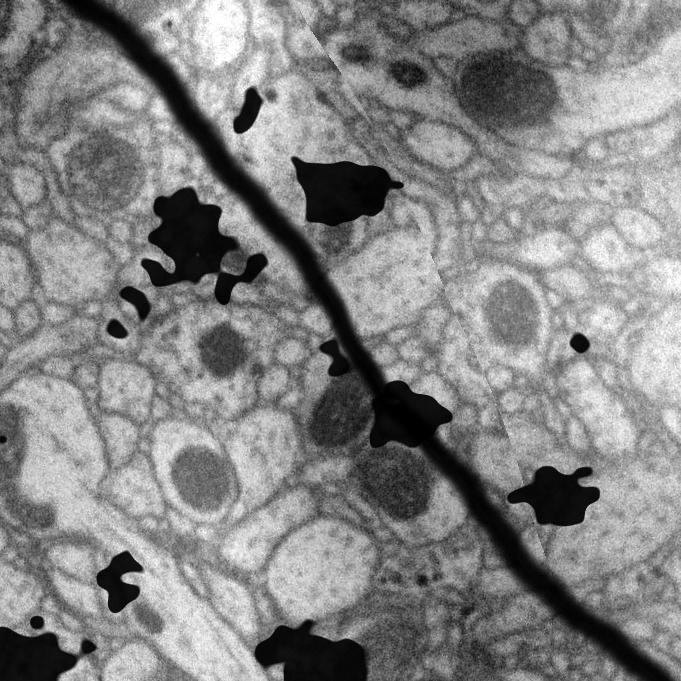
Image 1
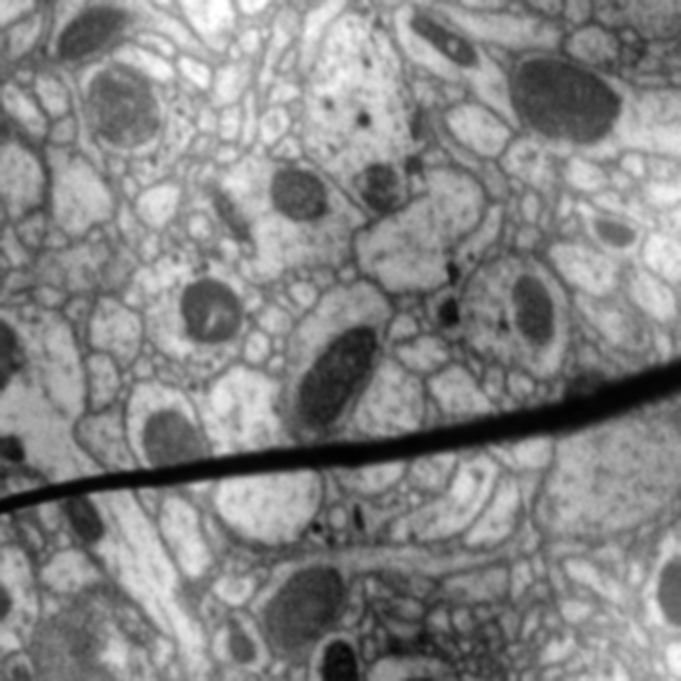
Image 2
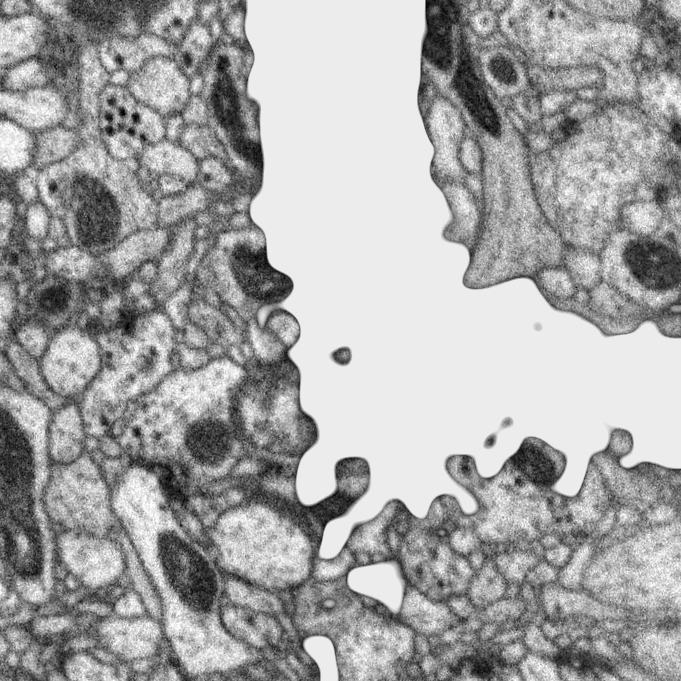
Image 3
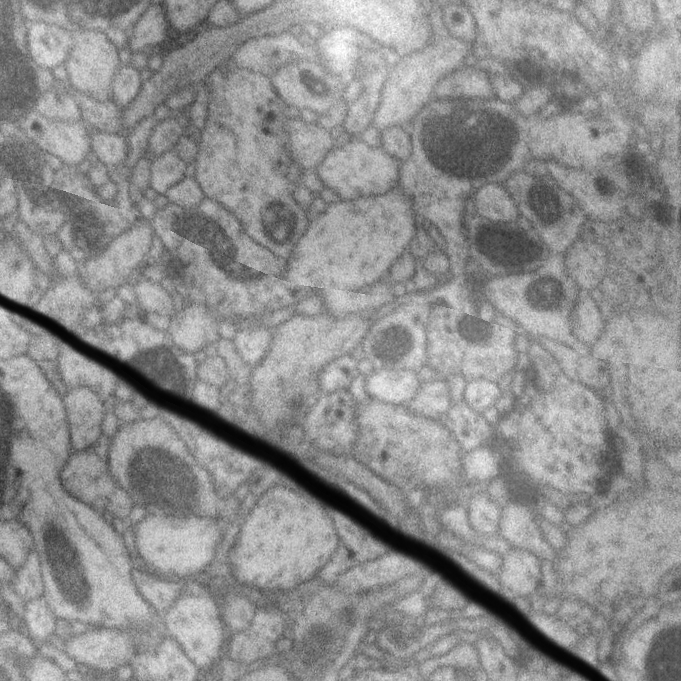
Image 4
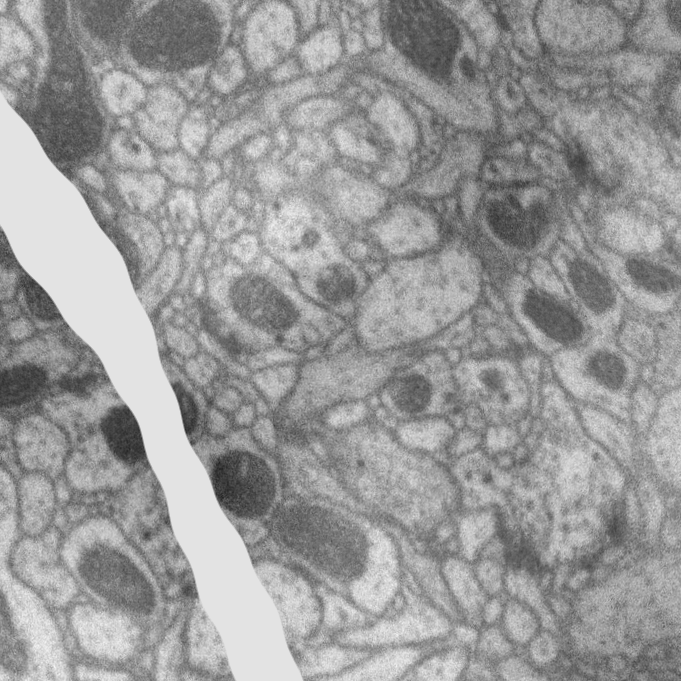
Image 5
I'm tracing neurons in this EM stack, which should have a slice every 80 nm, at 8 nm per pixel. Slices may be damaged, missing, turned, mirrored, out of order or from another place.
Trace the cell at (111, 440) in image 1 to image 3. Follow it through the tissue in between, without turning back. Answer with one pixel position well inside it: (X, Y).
(66, 438)

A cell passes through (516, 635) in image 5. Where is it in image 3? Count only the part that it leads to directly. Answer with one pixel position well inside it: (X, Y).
(513, 565)

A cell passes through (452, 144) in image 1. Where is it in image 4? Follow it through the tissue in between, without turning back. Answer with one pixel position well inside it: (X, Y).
(352, 171)

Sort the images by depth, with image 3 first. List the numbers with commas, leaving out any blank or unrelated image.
3, 5, 4, 2, 1

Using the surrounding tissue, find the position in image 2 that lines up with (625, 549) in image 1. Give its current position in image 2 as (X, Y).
(601, 521)

